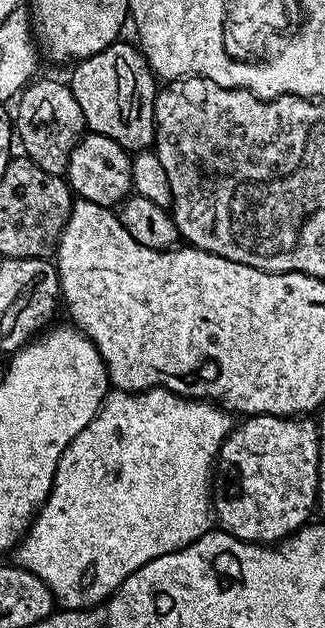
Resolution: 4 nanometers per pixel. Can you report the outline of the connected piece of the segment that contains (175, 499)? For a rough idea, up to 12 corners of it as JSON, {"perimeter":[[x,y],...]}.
{"perimeter":[[111,391],[18,541],[63,609],[212,528],[231,413]]}

